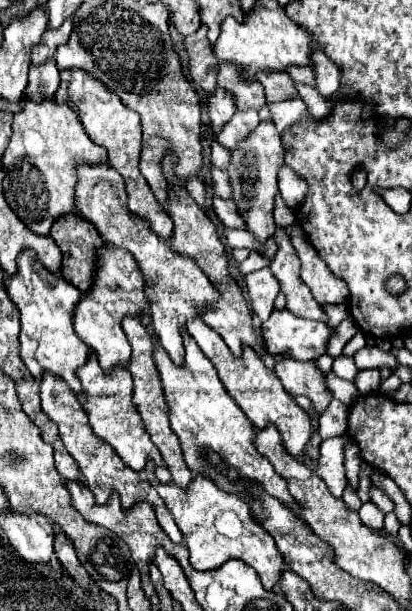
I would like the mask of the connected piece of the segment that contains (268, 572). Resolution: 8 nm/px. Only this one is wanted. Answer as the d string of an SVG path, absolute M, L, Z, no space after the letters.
M147 462L145 474L151 486L159 492L159 496L167 504L179 530L183 532L185 546L189 548L191 554L189 560L191 566L195 566L195 570L213 570L225 564L227 560L237 558L257 570L257 576L261 578L267 590L275 590L277 582L281 580L285 562L271 534L267 534L267 530L253 518L249 502L235 494L219 490L211 480L203 476L195 476L187 490L179 490L179 486L175 484L165 486L155 478L155 462Z

